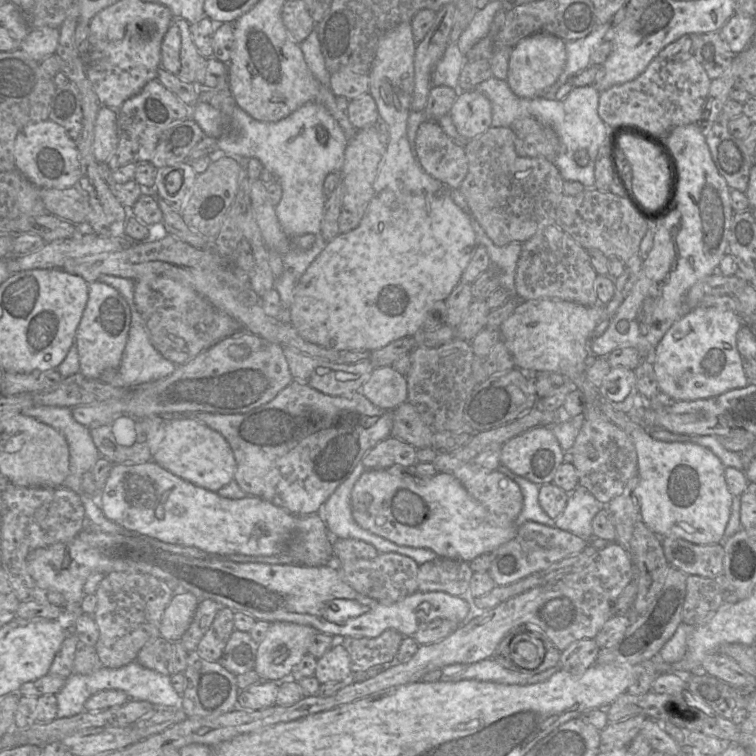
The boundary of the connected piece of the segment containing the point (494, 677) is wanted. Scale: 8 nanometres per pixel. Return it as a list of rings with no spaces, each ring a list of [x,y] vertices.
[[[492,657],[468,665],[462,673],[444,677],[448,681],[478,680],[495,682],[508,685],[531,685],[543,682],[559,671],[561,666],[556,666],[535,675],[527,675],[504,668]]]

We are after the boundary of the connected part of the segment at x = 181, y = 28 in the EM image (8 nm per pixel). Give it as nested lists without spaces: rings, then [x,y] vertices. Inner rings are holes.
[[[174,18],[161,43],[161,66],[185,82],[198,85],[198,73],[205,61],[196,48],[190,25],[182,18]]]

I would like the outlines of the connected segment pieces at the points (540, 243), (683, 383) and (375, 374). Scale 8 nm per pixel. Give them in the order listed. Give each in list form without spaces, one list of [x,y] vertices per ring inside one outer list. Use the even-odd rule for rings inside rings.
[[[555,224],[538,230],[521,244],[515,271],[516,295],[522,301],[552,298],[572,301],[584,306],[598,303],[594,288],[597,273],[589,254],[569,234]]]
[[[698,306],[678,319],[650,355],[660,392],[666,394],[672,402],[693,401],[748,386],[750,382],[737,349],[737,333],[742,326],[743,322],[736,312],[715,306]]]
[[[389,366],[375,367],[370,377],[360,386],[356,392],[363,394],[375,406],[393,410],[401,403],[407,401],[407,379],[406,376]]]

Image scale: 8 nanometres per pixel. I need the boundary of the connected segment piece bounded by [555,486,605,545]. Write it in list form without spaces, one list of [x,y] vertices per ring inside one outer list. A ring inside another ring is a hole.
[[[578,486],[569,493],[564,511],[555,519],[555,527],[580,537],[590,545],[593,539],[592,521],[602,507],[605,505],[585,487]]]

